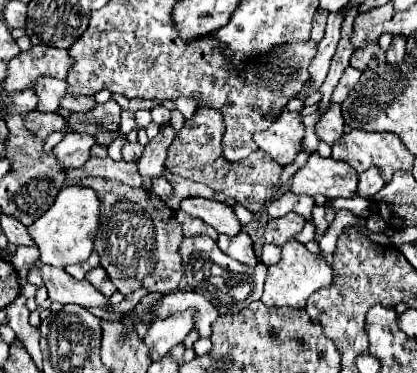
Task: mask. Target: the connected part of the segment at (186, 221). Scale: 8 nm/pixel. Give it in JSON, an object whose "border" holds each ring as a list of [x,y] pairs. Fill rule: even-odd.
{"border":[[[178,211],[176,217],[178,217],[178,223],[182,225],[186,237],[192,237],[192,235],[208,235],[208,237],[212,237],[212,239],[218,237],[218,233],[216,233],[210,225],[206,225],[206,223],[200,221],[200,219],[188,217],[184,211]]]}

